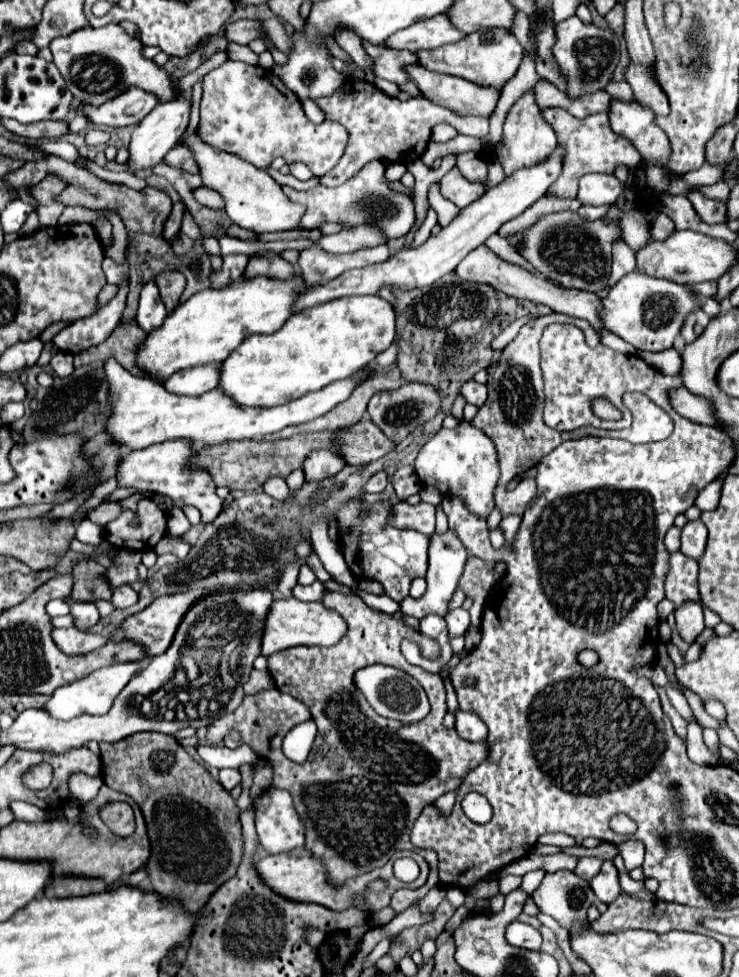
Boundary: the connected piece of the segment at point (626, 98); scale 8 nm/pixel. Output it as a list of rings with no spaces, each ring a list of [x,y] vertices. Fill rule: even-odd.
[[[608,82],[608,88],[606,88],[616,100],[622,100],[622,102],[632,102],[634,100],[634,92],[630,88],[628,82]]]

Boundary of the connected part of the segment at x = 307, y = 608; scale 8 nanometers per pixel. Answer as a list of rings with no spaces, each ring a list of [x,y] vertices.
[[[296,598],[276,600],[266,620],[266,632],[262,638],[262,654],[270,656],[290,646],[334,646],[346,634],[346,620],[332,608],[320,602],[302,602]]]

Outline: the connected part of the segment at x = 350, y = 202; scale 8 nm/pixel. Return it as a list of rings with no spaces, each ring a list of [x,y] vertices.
[[[378,160],[366,164],[350,180],[336,188],[316,186],[312,190],[298,192],[290,186],[284,186],[284,194],[292,202],[298,202],[306,208],[302,218],[304,228],[318,228],[324,222],[342,222],[350,226],[360,226],[362,222],[376,222],[384,228],[388,238],[398,238],[404,236],[414,224],[414,202],[408,200],[408,196],[400,196],[388,190],[388,182],[384,180],[384,166]]]

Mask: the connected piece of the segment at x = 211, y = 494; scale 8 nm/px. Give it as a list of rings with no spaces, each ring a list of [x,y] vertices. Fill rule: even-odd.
[[[182,440],[160,442],[160,444],[152,444],[144,450],[122,454],[120,462],[116,466],[118,486],[170,496],[174,506],[178,506],[178,508],[184,504],[198,506],[198,510],[202,512],[202,524],[210,524],[220,514],[222,500],[216,496],[216,492],[214,492],[216,486],[212,484],[212,478],[206,472],[202,472],[202,470],[190,472],[186,468],[190,456],[192,456],[192,444],[182,444]]]

